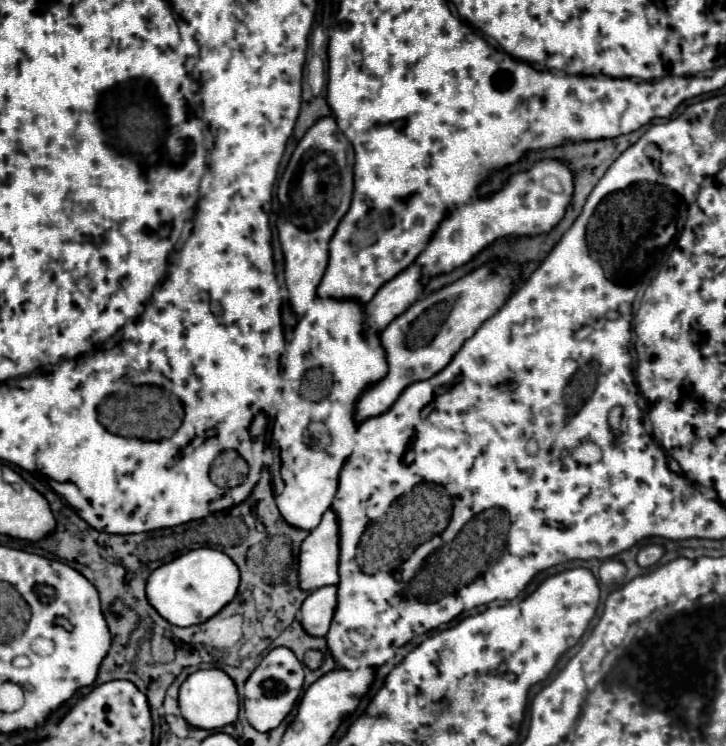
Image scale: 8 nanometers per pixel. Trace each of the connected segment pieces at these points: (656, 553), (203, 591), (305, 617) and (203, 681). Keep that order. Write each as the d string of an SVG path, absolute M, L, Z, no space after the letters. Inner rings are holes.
M648 544L648 546L644 546L644 548L640 548L640 552L638 552L638 564L640 566L652 566L652 564L656 564L658 560L660 560L660 556L664 554L664 548L662 546L656 546L656 544Z
M196 548L156 568L146 580L146 596L156 612L170 624L192 626L206 622L232 602L238 592L238 582L238 566L224 552L214 548Z
M322 586L308 594L298 612L302 628L316 638L324 638L336 610L336 586Z
M218 668L198 670L182 682L180 694L178 694L178 706L182 710L184 720L190 726L204 728L204 730L216 730L226 724L232 724L238 718L238 692L230 676L224 674L222 670Z

